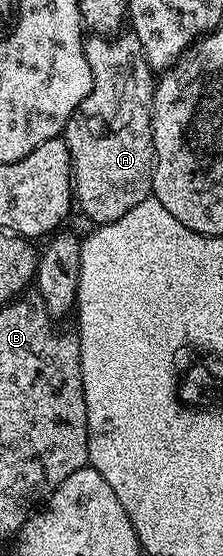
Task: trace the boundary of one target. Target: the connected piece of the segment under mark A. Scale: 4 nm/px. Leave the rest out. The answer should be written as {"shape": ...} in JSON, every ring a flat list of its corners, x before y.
{"shape":[[121,32,115,36,92,36,84,43,86,60,92,73,92,87,74,112,63,132,72,157,74,202,92,224,103,224,126,216,130,208,142,204,152,194,152,92,154,71,140,52,138,36]]}

